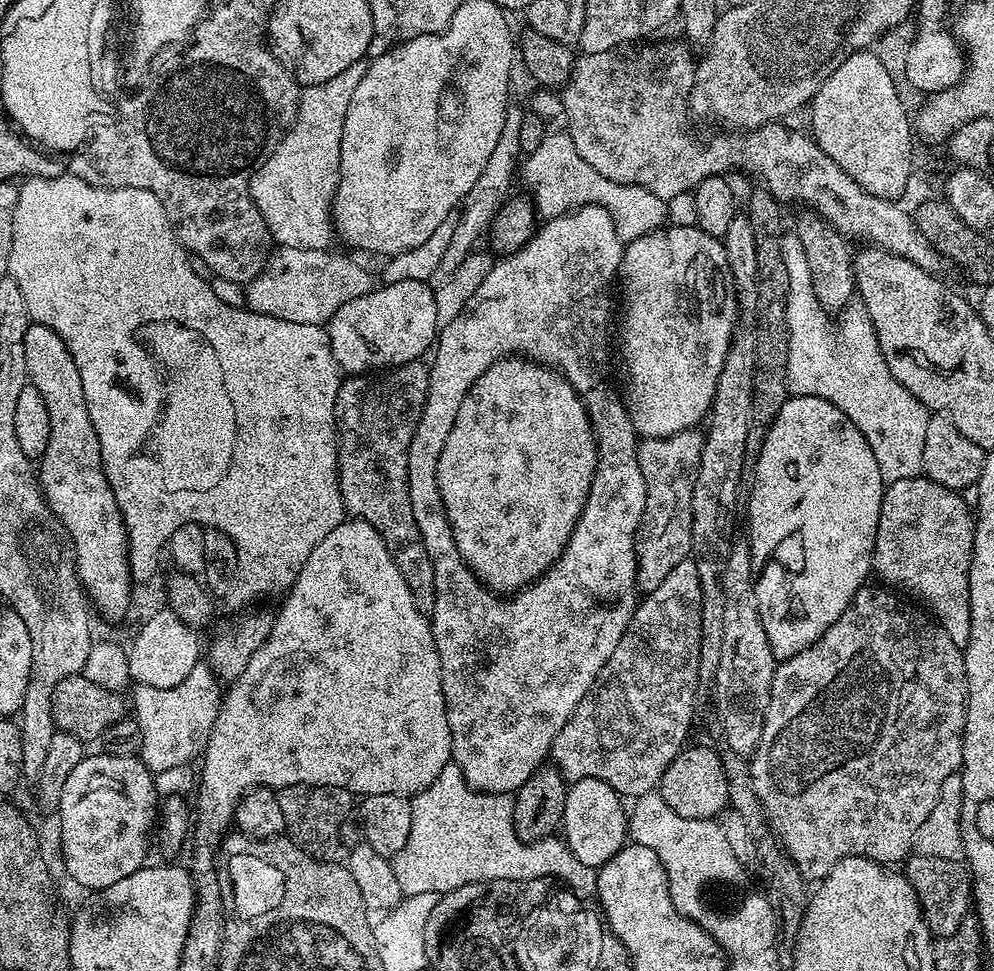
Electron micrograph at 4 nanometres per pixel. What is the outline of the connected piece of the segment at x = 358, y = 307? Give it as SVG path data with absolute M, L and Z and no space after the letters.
M396 280L393 284L383 284L373 288L370 294L362 294L362 298L350 298L350 302L340 304L331 313L332 321L327 321L334 358L345 373L363 374L420 360L438 339L441 325L438 322L438 306L433 285L424 280Z

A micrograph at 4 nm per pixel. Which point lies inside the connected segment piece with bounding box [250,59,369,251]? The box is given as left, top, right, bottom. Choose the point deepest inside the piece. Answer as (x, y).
(294, 187)

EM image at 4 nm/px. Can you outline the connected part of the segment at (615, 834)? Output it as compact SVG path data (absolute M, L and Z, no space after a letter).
M582 778L569 783L562 839L583 866L599 869L606 862L610 862L610 858L614 858L614 854L618 854L618 850L624 847L630 833L629 813L626 811L626 804L624 808L623 803L625 804L625 801L620 793L598 778Z

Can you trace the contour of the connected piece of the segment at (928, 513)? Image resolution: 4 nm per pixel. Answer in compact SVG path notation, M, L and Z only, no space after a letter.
M910 476L887 485L882 498L882 510L878 514L878 530L872 555L872 572L881 585L903 594L905 597L917 596L919 603L934 617L937 624L951 640L961 648L967 649L970 638L970 566L974 550L976 520L974 512L968 509L961 493L955 488L947 488L927 476Z

